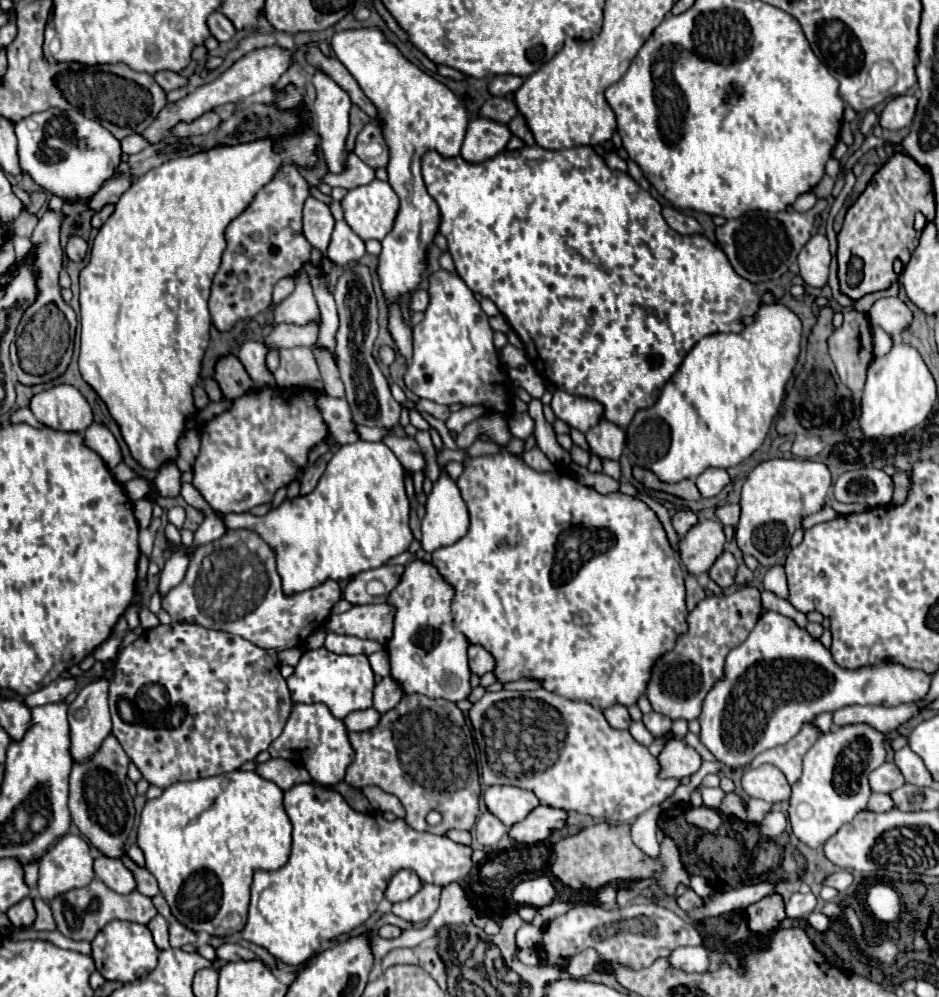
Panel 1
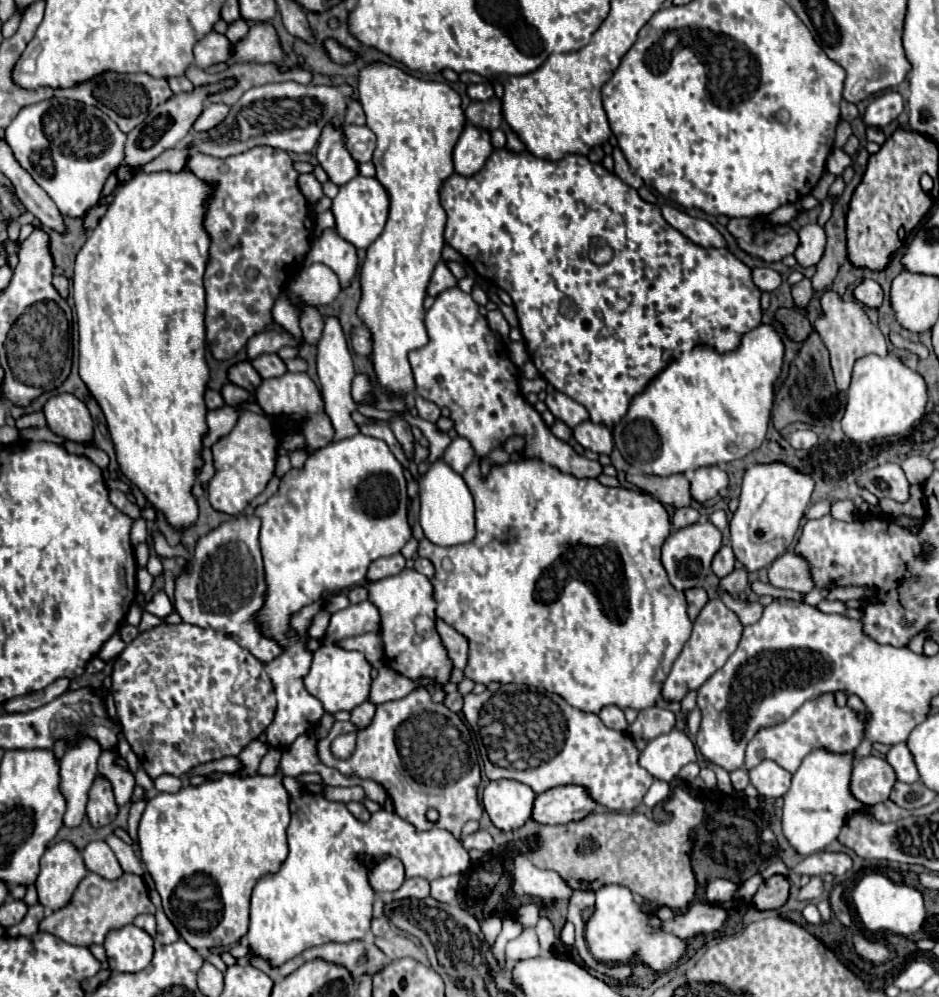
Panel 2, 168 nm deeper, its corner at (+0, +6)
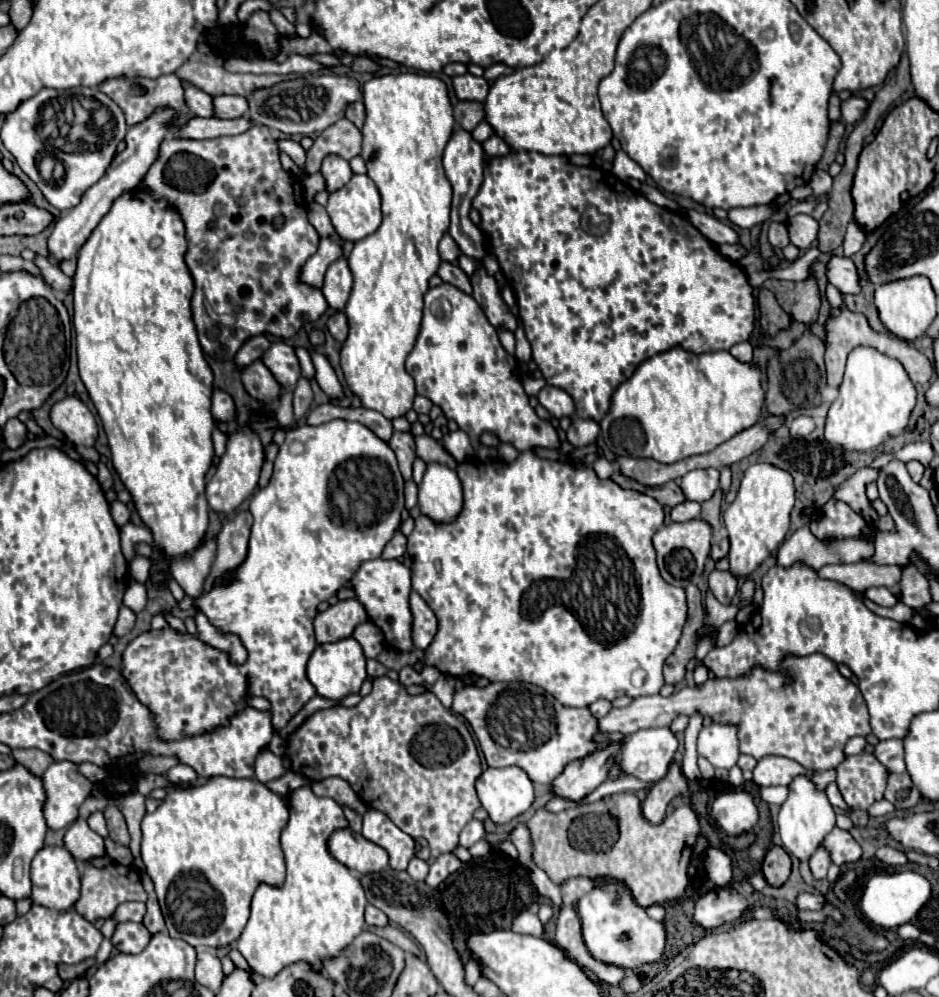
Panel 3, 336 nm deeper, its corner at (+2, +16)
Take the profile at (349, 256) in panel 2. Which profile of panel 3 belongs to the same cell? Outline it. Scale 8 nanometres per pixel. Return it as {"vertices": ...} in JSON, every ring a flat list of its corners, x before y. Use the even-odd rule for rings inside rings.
{"vertices":[[341,256,329,266,321,292,327,298,331,308,343,310,349,300,351,288,353,288,353,276,351,276,349,264,347,264,347,258]]}

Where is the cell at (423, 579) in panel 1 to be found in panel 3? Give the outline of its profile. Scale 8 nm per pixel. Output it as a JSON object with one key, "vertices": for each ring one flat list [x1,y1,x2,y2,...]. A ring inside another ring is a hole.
{"vertices":[[367,560,359,566,359,570,353,574,351,584,355,588,357,600,365,606,371,622,375,622,391,648,399,652,411,652,413,650,413,614,409,608,409,596,411,596,411,568,401,564,399,560]]}

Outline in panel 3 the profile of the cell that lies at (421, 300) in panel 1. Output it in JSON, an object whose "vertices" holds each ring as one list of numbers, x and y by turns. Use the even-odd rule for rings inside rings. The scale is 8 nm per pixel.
{"vertices":[[441,262,439,270,437,270,437,276,443,280,443,282,449,282,453,286,457,286,459,290,463,290,465,294,473,294,473,288,469,284,469,278,465,276,465,272,459,268,459,266,453,266,451,262]]}

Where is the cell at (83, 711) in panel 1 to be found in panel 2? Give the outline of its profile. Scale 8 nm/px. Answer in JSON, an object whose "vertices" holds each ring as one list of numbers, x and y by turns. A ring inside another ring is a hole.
{"vertices":[[83,738,77,746,69,746,59,764,59,790,65,796,67,810,63,826,77,828,85,818,87,792,97,776,97,760,101,748,93,738]]}

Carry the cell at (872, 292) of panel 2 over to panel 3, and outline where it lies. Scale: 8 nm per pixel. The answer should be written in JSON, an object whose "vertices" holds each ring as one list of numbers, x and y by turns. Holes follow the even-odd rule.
{"vertices":[[831,256,829,266,827,266,827,278,843,294,859,294,861,292,859,274,857,274,857,268,855,268,851,258]]}

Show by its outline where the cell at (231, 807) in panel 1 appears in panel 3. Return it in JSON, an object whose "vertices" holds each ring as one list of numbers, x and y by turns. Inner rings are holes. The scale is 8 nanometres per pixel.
{"vertices":[[215,776,201,786,171,790,155,812,141,822,141,858,151,876,171,938,181,938,191,946,227,946,237,940,249,920,249,904,255,888,265,882,281,886,285,860,279,846,281,830,289,820,285,798,271,792,257,778]]}

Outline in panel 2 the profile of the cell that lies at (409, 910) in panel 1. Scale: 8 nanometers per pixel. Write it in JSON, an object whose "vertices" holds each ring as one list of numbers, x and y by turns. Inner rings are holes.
{"vertices":[[425,878,405,880,403,886,393,892,393,898,427,898,427,896,429,896,429,882]]}

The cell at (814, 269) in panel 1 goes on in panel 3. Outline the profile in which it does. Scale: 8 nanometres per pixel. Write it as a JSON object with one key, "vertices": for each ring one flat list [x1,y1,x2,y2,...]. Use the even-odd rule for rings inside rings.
{"vertices":[[797,214,797,216,787,220,787,230,789,230,789,236,791,236,791,244,795,244,799,250,807,250,817,240,819,224,813,216]]}

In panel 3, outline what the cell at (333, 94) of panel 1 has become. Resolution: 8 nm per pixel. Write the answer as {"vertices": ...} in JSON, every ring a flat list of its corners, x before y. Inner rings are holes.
{"vertices":[[325,156,321,174,327,180,327,192,333,192,333,190,345,186,353,176,349,162,341,160,341,156]]}

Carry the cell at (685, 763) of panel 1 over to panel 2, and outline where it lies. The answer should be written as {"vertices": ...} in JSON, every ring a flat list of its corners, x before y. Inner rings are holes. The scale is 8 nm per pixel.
{"vertices":[[671,730,647,742,639,754,639,764,655,778,663,782,673,782,679,770,697,760,693,742,681,730]]}

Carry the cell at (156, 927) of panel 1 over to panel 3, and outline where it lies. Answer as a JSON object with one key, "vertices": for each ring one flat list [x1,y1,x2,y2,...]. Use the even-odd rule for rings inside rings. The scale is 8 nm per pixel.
{"vertices":[[125,902,117,908,115,912,115,920,117,922,125,922,125,920,131,920,131,922,143,922,143,916,145,916,147,908,143,902]]}

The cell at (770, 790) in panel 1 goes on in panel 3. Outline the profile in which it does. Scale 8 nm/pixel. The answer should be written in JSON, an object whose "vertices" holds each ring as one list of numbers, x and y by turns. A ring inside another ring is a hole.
{"vertices":[[763,756,753,770,753,782,757,786,787,786,797,774,805,772,807,770,795,760,783,756]]}

